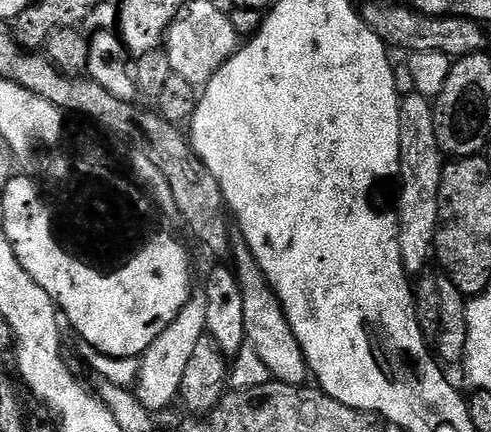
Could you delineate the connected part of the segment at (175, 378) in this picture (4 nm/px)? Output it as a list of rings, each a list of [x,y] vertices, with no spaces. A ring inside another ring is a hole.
[[[197,290],[190,295],[189,301],[179,310],[175,322],[163,330],[151,342],[151,346],[140,357],[137,369],[137,379],[135,381],[135,395],[143,407],[149,409],[150,413],[158,414],[174,399],[175,401],[181,394],[181,383],[183,374],[189,364],[195,346],[199,340],[207,336],[205,327],[207,326],[207,298],[204,291]]]

